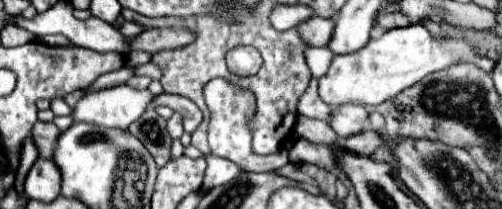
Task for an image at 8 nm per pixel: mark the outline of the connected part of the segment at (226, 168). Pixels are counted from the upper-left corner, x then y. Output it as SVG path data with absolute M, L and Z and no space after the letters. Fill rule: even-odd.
M208 159L208 169L206 169L206 177L204 177L204 189L214 189L220 187L224 183L228 183L230 179L234 179L236 175L240 175L242 171L224 159Z

